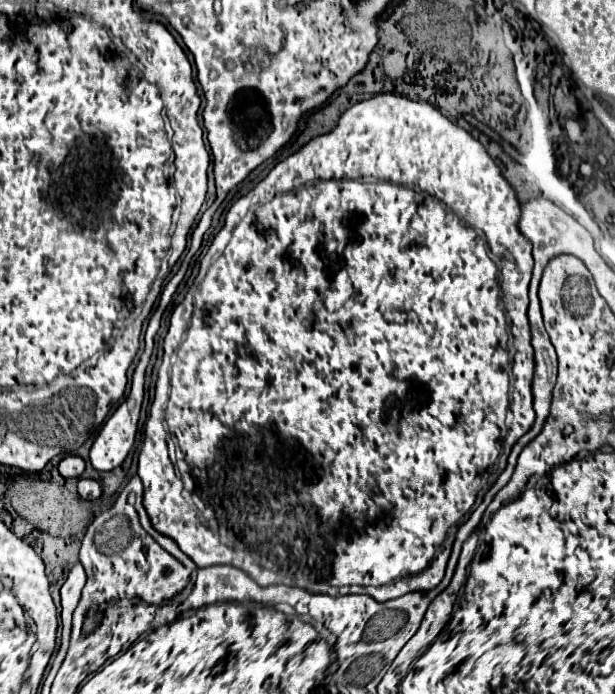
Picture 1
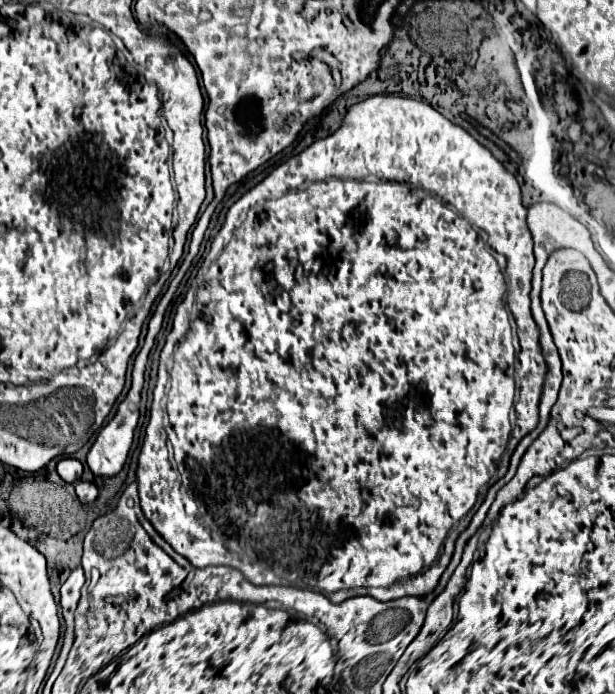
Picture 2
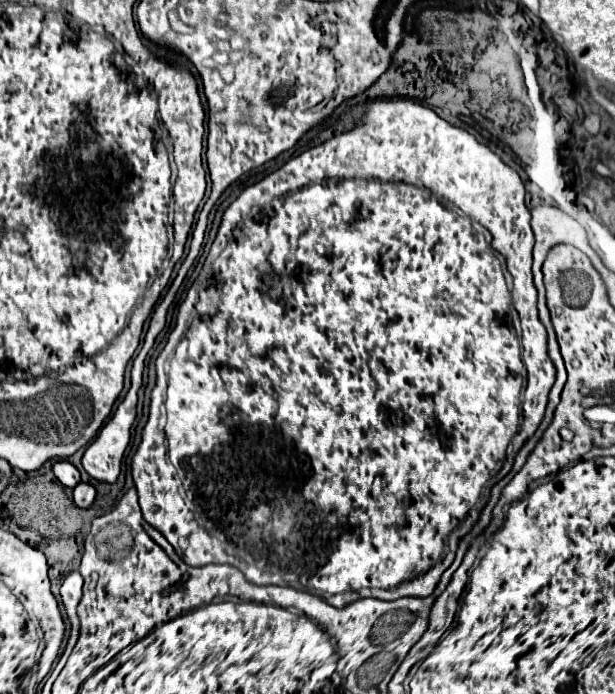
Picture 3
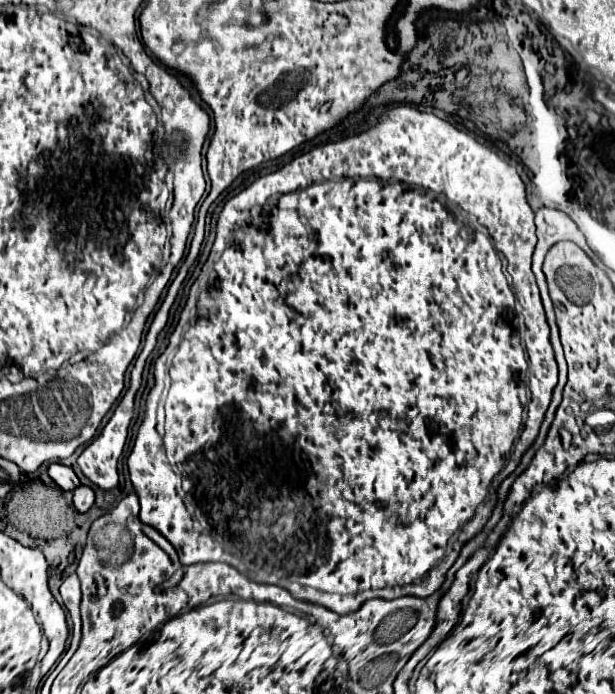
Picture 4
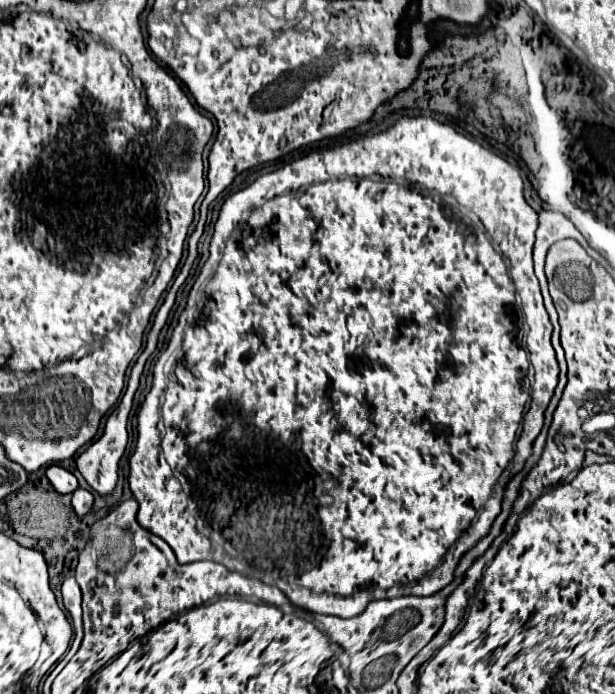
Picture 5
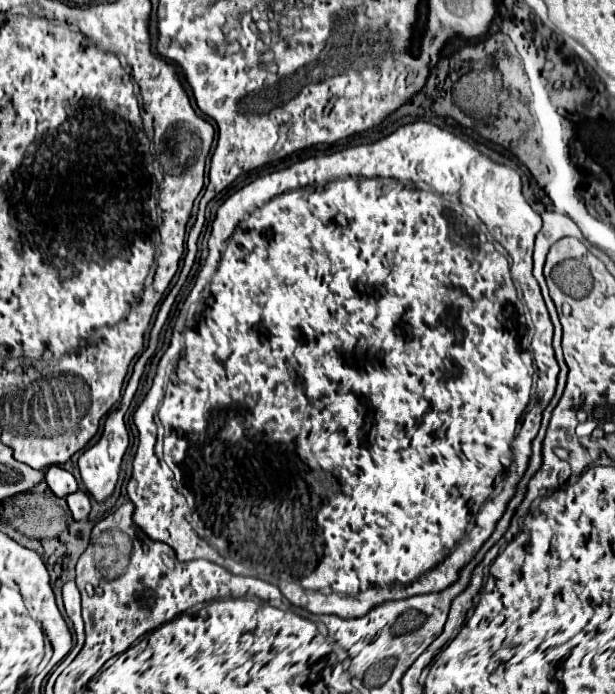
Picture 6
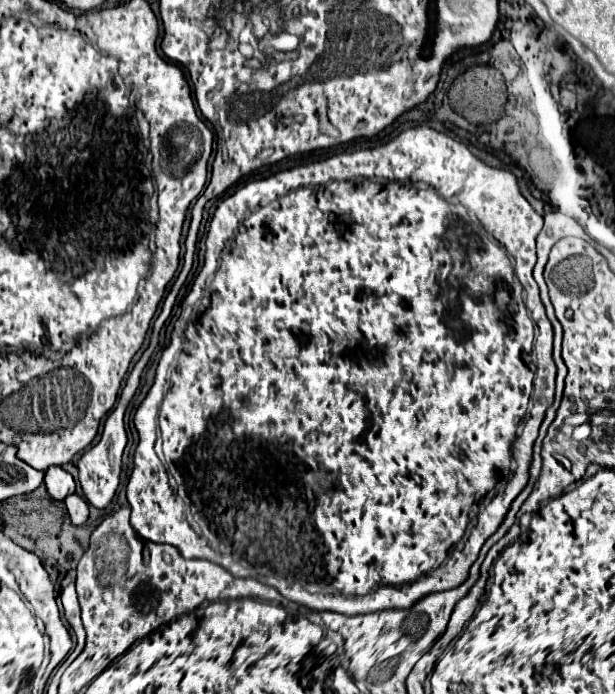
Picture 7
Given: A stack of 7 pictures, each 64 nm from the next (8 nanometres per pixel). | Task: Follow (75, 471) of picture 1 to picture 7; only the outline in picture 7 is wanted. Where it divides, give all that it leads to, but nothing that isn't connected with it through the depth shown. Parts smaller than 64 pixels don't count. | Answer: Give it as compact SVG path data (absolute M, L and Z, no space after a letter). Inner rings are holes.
M52 466L46 470L44 484L48 488L48 494L54 496L56 500L64 500L68 494L74 494L74 490L76 490L74 478L60 466Z

